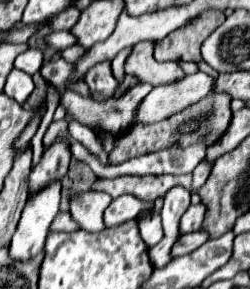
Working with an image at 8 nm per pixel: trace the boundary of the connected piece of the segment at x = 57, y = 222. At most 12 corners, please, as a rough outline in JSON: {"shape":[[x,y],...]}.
{"shape":[[58,212],[50,232],[74,232],[78,222],[70,212]]}

